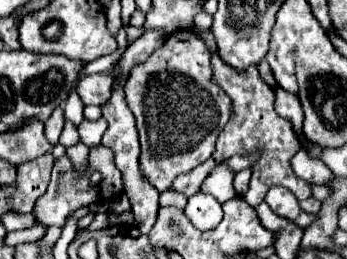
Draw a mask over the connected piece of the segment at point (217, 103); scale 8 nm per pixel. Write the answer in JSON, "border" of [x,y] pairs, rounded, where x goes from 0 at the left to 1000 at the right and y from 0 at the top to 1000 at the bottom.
{"border":[[[550,116],[493,131],[470,185],[447,193],[418,247],[378,270],[360,324],[360,378],[395,456],[406,548],[401,649],[412,687],[458,741],[481,734],[516,672],[556,656],[614,595],[620,541],[660,463],[666,394],[608,317],[608,286],[602,193]]]}

